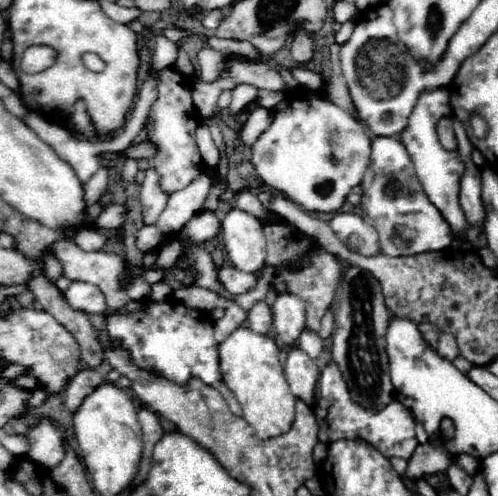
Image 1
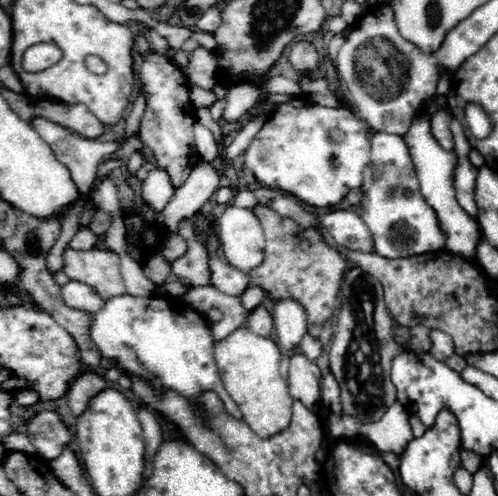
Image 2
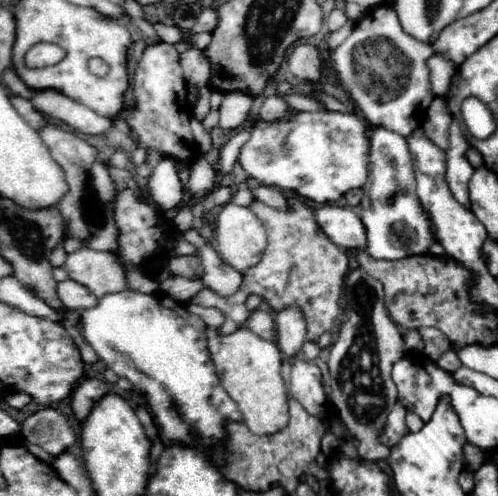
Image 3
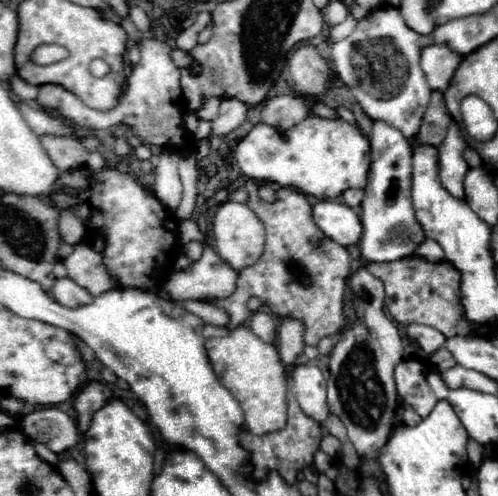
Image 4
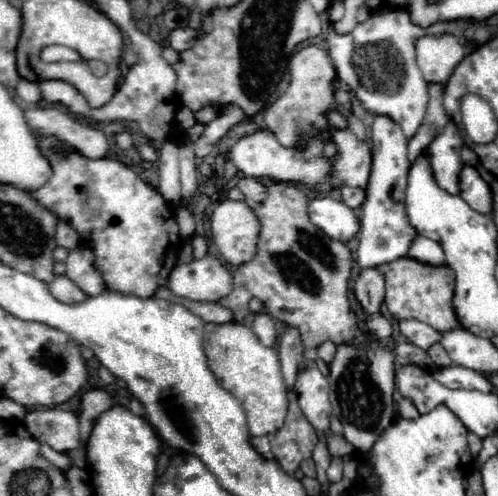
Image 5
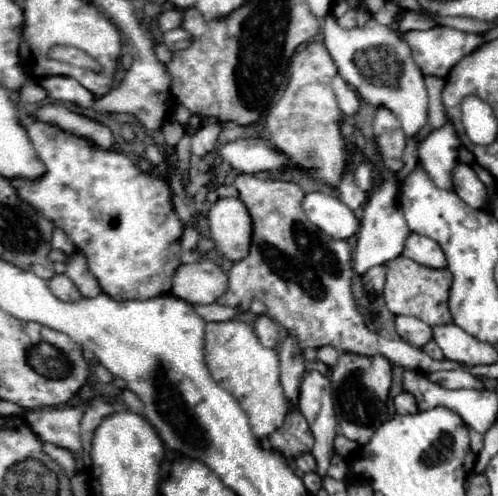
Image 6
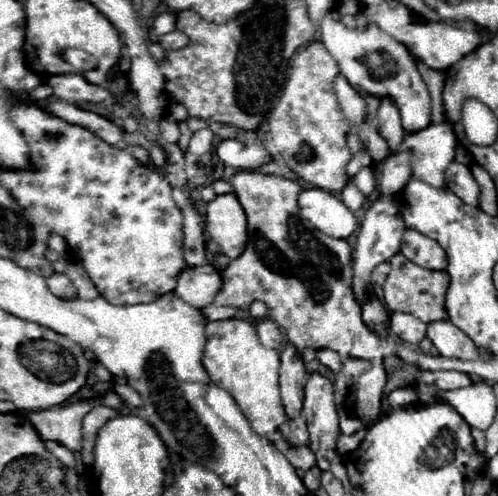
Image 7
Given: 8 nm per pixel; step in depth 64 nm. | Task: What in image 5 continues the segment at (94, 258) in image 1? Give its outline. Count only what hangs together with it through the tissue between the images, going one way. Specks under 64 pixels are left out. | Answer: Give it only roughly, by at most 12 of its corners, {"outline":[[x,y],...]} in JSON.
{"outline":[[78,246],[66,258],[66,276],[88,296],[106,286],[94,256]]}

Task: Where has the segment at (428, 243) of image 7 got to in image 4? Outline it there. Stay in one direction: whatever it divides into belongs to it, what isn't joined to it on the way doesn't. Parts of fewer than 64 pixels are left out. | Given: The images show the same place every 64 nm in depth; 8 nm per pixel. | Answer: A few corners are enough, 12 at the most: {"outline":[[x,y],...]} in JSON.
{"outline":[[428,238],[416,248],[416,256],[432,262],[444,260],[440,244]]}

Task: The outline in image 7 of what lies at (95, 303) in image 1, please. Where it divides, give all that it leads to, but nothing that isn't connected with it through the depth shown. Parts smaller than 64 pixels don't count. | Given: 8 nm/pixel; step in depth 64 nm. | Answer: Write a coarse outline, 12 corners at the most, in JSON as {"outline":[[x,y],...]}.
{"outline":[[52,274],[48,288],[64,300],[76,298],[66,274]]}

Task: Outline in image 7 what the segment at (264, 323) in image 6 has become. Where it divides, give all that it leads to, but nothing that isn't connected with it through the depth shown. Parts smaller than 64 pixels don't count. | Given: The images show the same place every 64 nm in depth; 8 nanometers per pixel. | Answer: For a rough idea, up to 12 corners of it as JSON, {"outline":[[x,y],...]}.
{"outline":[[264,318],[256,328],[260,344],[282,350],[280,328]]}

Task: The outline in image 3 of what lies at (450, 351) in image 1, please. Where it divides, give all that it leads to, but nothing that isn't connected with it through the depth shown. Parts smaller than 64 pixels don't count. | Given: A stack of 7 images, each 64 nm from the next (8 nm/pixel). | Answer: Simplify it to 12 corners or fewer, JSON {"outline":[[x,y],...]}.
{"outline":[[416,328],[424,354],[436,362],[450,350],[450,340],[438,328]]}

